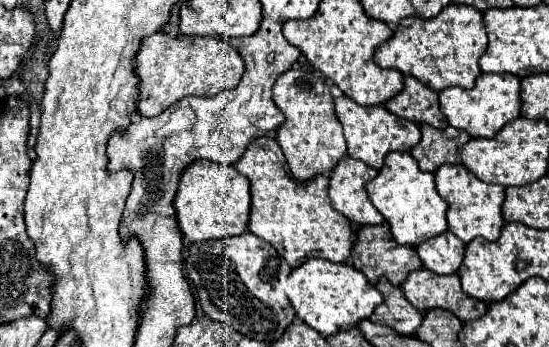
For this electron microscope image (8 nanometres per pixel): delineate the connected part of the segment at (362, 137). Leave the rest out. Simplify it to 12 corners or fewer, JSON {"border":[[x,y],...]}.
{"border":[[336,99],[348,155],[382,169],[420,143],[420,127],[386,107]]}

